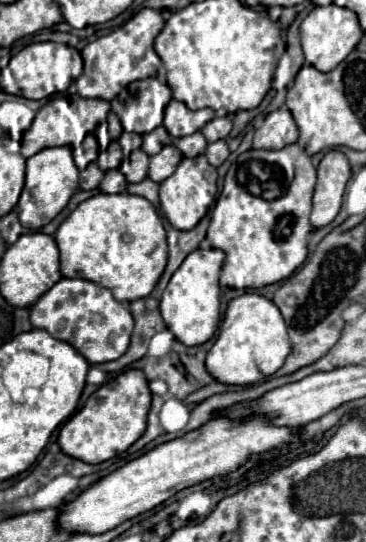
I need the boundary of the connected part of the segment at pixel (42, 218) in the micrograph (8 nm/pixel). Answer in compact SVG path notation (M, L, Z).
M71 147L42 149L42 153L36 153L26 161L26 185L16 205L22 225L28 229L42 229L68 205L68 201L77 189L78 167L74 163Z

